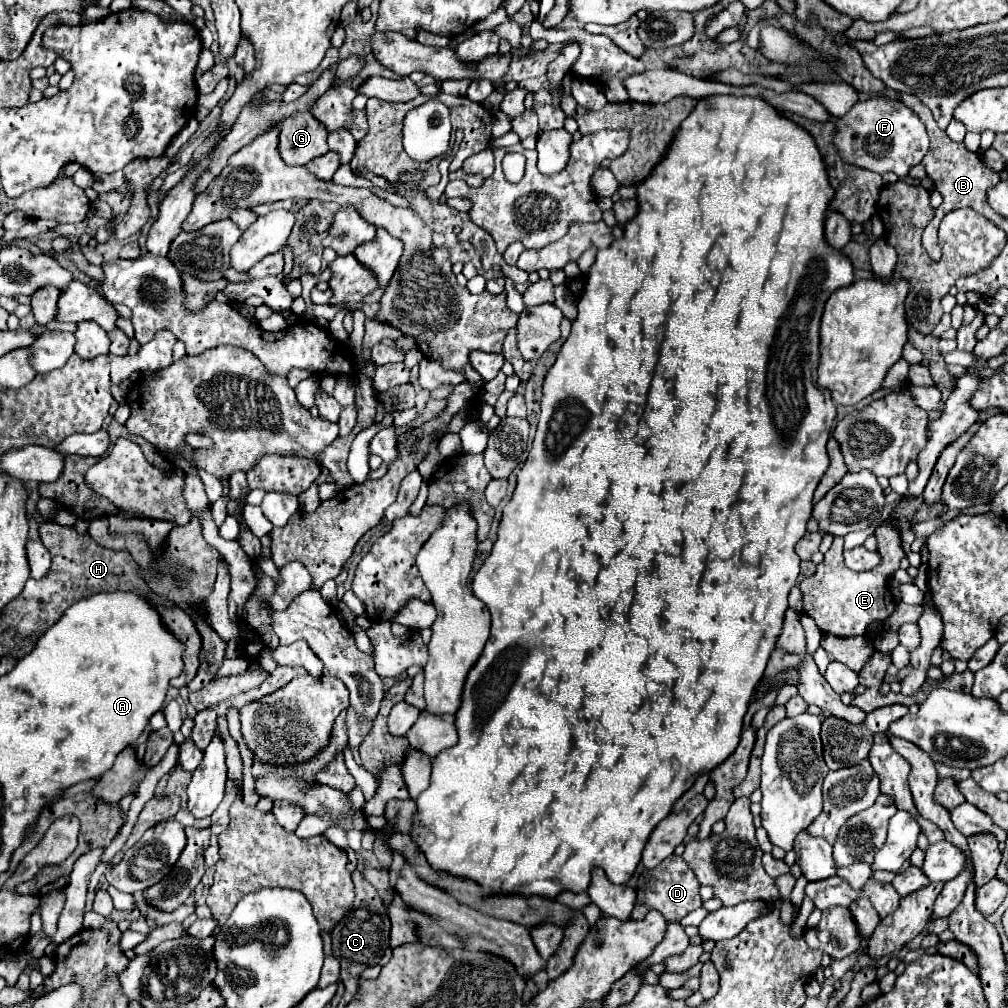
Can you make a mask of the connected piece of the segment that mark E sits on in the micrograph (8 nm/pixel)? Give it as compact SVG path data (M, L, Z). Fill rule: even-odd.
M881 524L877 528L877 546L883 558L881 566L873 568L871 572L853 572L845 568L844 537L835 536L833 546L825 554L823 562L817 564L817 572L799 584L803 592L803 610L817 622L823 634L863 636L867 634L871 622L885 620L895 610L895 600L887 588L887 578L899 568L899 560L905 556L897 528L891 524Z

